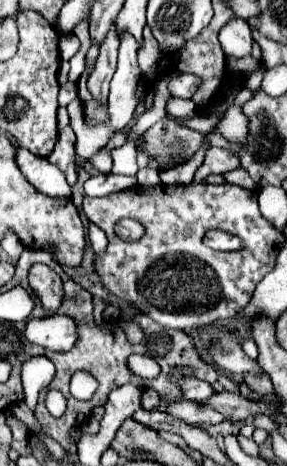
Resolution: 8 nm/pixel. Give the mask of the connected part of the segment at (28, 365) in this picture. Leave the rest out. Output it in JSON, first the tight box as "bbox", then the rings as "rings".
{"bbox":[22,357,54,411],"rings":[[[32,357],[22,365],[22,386],[25,403],[34,411],[38,400],[38,393],[48,387],[54,377],[54,363],[48,357]]]}

